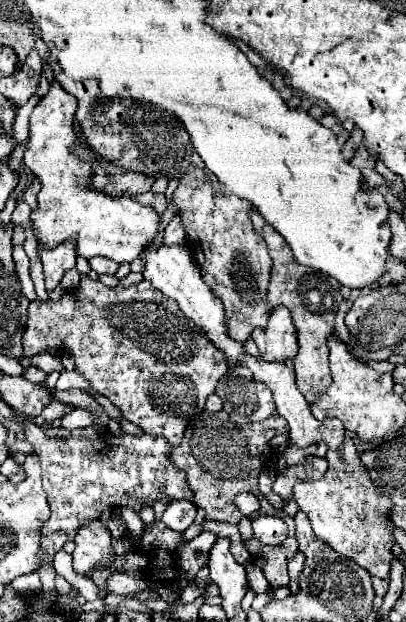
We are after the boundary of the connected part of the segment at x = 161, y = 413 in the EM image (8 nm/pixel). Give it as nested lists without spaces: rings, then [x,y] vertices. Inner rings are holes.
[[[83,275],[83,277],[81,277],[81,283],[79,283],[75,289],[65,291],[63,297],[61,297],[57,303],[53,303],[51,299],[49,299],[49,301],[39,301],[39,299],[33,301],[33,303],[29,305],[29,319],[27,319],[27,329],[25,329],[25,335],[23,335],[23,355],[25,355],[25,357],[31,357],[31,355],[41,353],[43,349],[57,349],[57,351],[61,351],[61,353],[73,355],[73,359],[75,359],[75,371],[81,373],[81,375],[91,383],[91,387],[93,387],[97,393],[105,395],[105,397],[121,411],[121,415],[123,415],[127,421],[135,423],[143,433],[165,437],[165,439],[169,441],[169,445],[173,445],[173,447],[181,443],[183,433],[185,433],[189,421],[203,411],[207,397],[215,393],[217,381],[219,381],[219,379],[225,375],[225,371],[227,371],[225,353],[221,353],[221,349],[213,347],[211,341],[207,341],[207,337],[201,333],[201,329],[197,329],[197,325],[193,325],[193,321],[189,321],[189,319],[181,313],[181,309],[177,307],[177,303],[175,303],[173,299],[165,297],[161,291],[153,289],[153,287],[149,285],[149,281],[141,281],[141,283],[135,283],[135,285],[129,285],[129,287],[121,287],[121,285],[117,285],[117,287],[105,287],[101,281],[93,281],[89,275]]]

